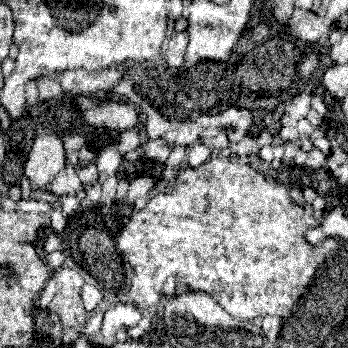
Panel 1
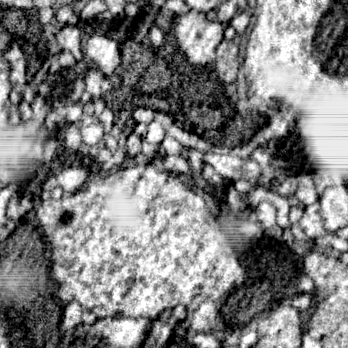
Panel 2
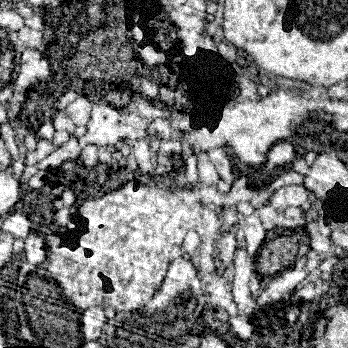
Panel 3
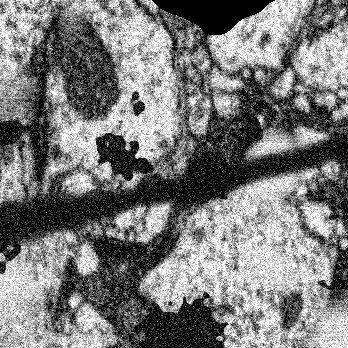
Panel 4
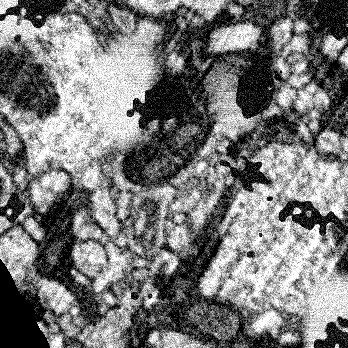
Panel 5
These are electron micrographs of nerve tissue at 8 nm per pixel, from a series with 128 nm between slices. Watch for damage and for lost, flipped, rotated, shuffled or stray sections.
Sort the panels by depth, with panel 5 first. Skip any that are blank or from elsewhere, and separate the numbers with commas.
5, 4, 2, 1, 3

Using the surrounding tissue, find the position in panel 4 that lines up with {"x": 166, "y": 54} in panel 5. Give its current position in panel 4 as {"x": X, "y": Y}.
{"x": 225, "y": 106}

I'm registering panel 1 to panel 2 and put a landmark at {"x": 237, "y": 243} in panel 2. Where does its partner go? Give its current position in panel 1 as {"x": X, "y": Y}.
{"x": 129, "y": 217}

